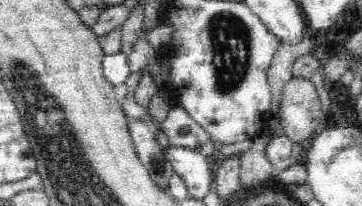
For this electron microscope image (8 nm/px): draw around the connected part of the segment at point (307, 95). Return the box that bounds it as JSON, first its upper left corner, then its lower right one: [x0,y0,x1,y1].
[277,78,324,143]

